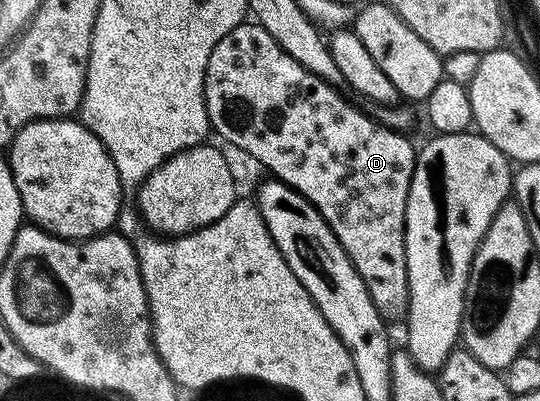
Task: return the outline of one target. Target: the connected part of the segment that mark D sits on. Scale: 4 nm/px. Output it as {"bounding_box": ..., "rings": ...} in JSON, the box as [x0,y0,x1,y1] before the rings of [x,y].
{"bounding_box":[204,22,417,322],"rings":[[[245,22],[238,25],[234,30],[230,30],[230,34],[226,34],[226,38],[222,38],[222,42],[218,42],[218,46],[214,46],[214,50],[210,50],[210,62],[206,66],[206,74],[204,75],[204,105],[208,111],[211,131],[215,135],[217,132],[226,143],[233,144],[238,151],[253,156],[262,167],[272,171],[269,173],[275,179],[298,190],[298,194],[302,194],[302,198],[306,198],[312,203],[318,210],[318,214],[322,214],[322,218],[326,218],[330,230],[334,230],[338,242],[346,250],[346,254],[358,270],[362,282],[366,282],[366,290],[370,294],[378,314],[388,322],[393,322],[392,320],[403,321],[408,315],[408,271],[406,270],[406,242],[404,241],[406,202],[410,194],[410,182],[416,165],[417,149],[412,148],[411,142],[404,137],[407,135],[403,131],[388,128],[380,123],[375,115],[367,116],[362,109],[348,104],[347,98],[339,92],[340,90],[337,85],[329,84],[327,80],[310,74],[310,70],[306,70],[306,66],[298,66],[298,62],[294,62],[294,58],[290,58],[290,54],[286,54],[286,50],[282,50],[282,46],[278,46],[278,42],[274,42],[274,38],[270,38],[266,29],[255,22]]]}

